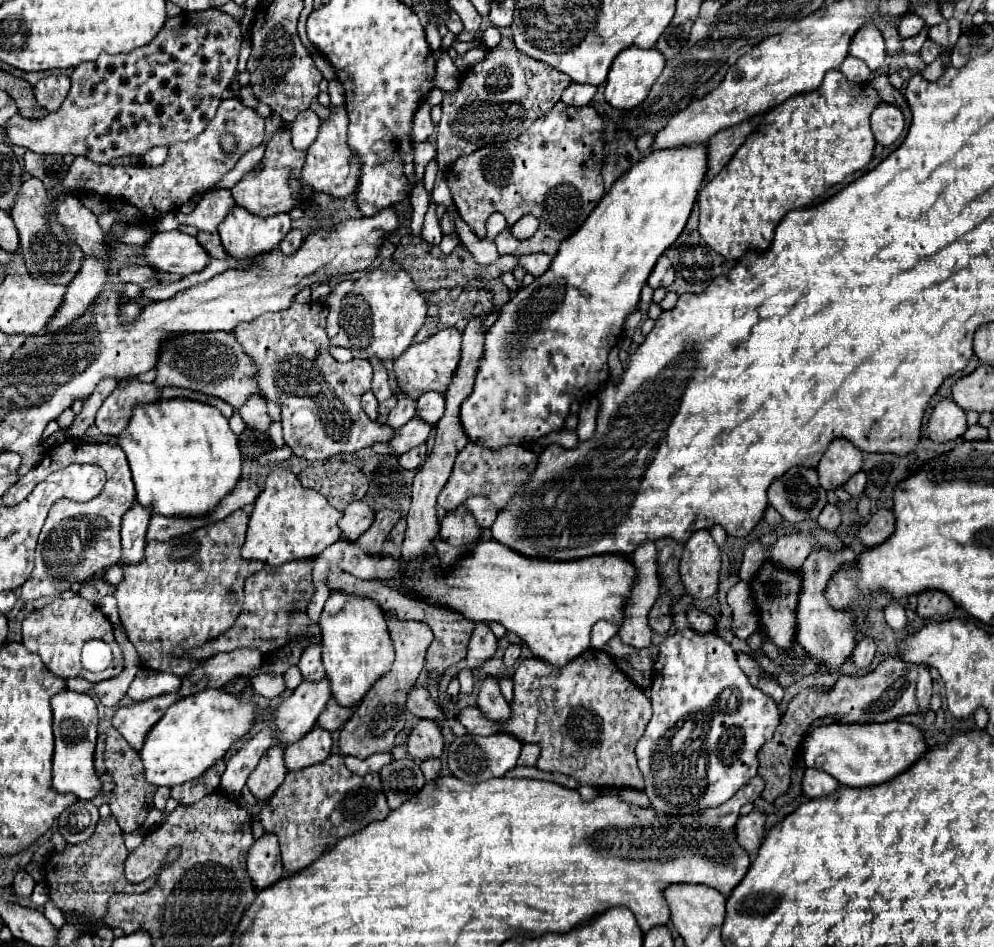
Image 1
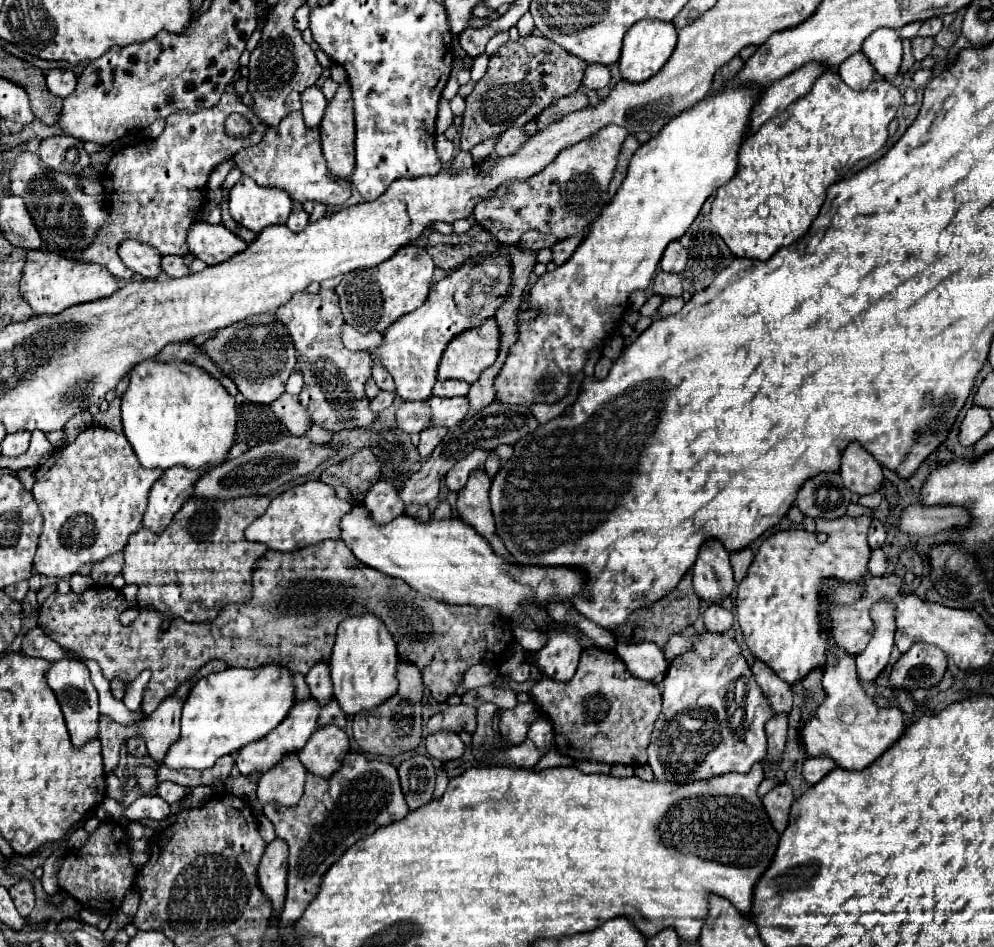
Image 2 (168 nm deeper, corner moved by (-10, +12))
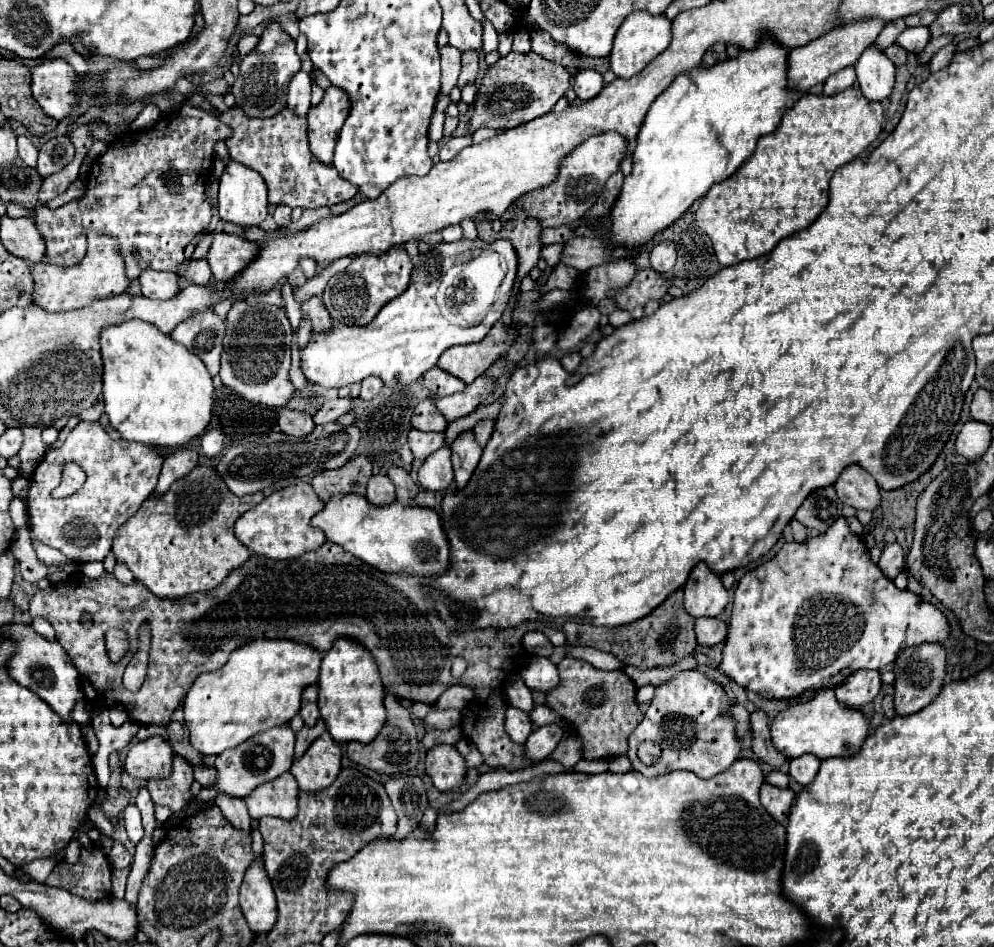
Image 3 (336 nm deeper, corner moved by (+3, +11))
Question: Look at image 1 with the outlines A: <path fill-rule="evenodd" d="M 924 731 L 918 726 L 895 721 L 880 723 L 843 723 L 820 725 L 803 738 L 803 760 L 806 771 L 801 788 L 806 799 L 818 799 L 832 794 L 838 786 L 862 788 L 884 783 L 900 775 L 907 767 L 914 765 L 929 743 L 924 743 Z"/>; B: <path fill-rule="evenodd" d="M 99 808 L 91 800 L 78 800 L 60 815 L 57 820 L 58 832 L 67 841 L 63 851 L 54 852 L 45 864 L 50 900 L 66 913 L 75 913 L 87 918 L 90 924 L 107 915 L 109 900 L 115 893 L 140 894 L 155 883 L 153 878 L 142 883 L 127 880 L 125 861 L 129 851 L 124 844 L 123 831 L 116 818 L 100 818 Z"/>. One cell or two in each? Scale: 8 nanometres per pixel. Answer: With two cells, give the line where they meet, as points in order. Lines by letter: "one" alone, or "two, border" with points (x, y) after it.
A: two, border (807, 768), (823, 770), (840, 783)
B: two, border (100, 818), (93, 832), (87, 838), (75, 844), (67, 844)

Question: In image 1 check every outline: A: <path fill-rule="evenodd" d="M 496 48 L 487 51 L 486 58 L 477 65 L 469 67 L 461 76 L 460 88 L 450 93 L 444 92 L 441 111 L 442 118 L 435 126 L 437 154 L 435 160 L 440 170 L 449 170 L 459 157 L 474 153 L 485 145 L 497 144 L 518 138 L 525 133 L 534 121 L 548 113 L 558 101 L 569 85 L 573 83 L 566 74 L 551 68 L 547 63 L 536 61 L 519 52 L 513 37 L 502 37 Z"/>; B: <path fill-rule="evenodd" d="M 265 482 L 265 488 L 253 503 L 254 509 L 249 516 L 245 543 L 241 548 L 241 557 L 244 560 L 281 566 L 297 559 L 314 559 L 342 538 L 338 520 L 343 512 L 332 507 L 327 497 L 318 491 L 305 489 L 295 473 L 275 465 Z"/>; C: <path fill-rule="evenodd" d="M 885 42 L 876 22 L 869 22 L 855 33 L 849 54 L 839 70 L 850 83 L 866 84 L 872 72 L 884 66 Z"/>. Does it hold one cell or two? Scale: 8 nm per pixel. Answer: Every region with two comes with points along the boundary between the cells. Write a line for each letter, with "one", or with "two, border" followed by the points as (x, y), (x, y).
A: one
B: one
C: two, border (849, 54), (860, 59), (872, 71)

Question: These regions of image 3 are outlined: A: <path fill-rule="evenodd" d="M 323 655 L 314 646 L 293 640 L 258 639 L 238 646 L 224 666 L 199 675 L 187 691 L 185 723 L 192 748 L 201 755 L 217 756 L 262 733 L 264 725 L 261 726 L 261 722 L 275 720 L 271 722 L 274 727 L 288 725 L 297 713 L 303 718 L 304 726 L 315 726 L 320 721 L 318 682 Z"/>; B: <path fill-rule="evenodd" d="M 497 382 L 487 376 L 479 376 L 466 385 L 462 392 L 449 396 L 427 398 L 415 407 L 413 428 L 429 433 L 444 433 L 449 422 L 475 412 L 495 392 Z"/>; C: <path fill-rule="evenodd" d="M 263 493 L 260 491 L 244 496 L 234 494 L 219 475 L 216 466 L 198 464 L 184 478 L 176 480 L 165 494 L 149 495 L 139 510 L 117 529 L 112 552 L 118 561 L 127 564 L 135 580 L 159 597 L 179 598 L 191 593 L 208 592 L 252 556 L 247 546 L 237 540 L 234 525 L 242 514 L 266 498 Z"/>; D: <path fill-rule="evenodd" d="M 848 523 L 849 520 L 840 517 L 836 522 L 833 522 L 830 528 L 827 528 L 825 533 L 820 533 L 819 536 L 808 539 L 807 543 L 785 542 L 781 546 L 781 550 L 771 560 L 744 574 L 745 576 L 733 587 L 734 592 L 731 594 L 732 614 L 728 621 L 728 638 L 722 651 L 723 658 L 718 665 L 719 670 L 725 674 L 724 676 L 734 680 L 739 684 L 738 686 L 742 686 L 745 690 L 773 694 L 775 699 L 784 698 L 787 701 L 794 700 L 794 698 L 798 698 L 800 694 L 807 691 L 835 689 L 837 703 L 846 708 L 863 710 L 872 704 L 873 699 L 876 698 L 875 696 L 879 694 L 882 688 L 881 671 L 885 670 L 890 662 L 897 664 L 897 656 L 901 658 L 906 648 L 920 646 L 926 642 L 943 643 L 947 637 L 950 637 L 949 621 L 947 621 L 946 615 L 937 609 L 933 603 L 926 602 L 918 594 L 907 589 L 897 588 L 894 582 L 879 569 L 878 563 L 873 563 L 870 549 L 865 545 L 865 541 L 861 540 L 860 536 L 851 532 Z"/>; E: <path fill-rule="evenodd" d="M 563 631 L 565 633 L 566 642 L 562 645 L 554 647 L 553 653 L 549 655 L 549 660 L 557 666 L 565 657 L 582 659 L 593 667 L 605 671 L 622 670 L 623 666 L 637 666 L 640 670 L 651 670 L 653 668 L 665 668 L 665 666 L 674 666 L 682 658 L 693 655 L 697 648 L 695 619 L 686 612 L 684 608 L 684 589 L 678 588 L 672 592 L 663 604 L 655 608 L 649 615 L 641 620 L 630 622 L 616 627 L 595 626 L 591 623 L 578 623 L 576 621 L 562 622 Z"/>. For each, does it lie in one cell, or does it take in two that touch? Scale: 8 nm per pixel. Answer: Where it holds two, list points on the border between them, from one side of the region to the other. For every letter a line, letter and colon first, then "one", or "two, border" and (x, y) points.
A: two, border (317, 685), (309, 685), (302, 692), (298, 713)
B: two, border (435, 398), (434, 404), (448, 422)
C: one
D: two, border (880, 671), (872, 668), (856, 670), (833, 688)
E: two, border (568, 656), (567, 650), (571, 646), (595, 647), (614, 654), (623, 665)

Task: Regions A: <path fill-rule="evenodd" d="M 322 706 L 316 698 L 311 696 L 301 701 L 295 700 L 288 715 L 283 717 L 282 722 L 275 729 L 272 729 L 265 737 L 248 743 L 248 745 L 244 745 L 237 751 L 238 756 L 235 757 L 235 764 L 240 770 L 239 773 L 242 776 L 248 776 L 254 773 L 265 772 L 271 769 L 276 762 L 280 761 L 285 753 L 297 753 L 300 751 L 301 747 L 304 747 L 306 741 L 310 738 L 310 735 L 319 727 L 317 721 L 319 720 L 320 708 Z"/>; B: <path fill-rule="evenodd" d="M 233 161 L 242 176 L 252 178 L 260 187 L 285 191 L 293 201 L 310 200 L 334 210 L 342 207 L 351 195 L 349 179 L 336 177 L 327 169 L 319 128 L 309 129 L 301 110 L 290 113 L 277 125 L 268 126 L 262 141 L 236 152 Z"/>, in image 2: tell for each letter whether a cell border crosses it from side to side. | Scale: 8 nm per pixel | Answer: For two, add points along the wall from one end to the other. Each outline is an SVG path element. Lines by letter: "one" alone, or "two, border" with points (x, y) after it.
A: one
B: one

